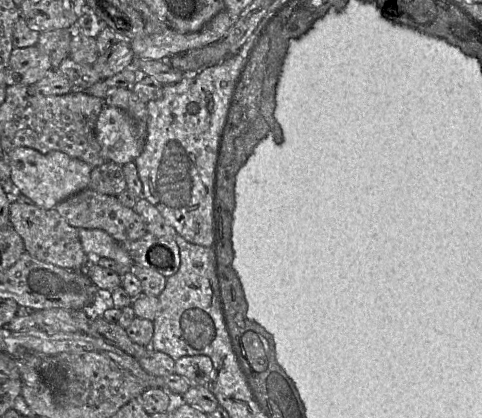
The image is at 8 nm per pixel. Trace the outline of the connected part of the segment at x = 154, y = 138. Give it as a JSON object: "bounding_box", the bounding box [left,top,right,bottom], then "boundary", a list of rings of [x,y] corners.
{"bounding_box":[134,28,262,247],"boundary":[[[257,28],[256,31],[248,38],[246,43],[239,49],[239,51],[236,54],[230,57],[226,57],[225,60],[222,61],[221,63],[209,66],[207,68],[204,68],[203,70],[191,70],[188,72],[184,72],[184,77],[179,82],[169,85],[163,85],[162,97],[157,100],[149,101],[146,104],[149,114],[147,120],[148,129],[147,140],[143,152],[134,161],[139,173],[139,178],[142,182],[143,197],[159,210],[159,212],[162,214],[168,225],[172,226],[179,235],[181,235],[187,242],[192,244],[211,247],[213,243],[212,195],[213,195],[214,166],[216,162],[216,155],[220,141],[220,136],[227,116],[236,80],[261,30],[262,28]]]}

